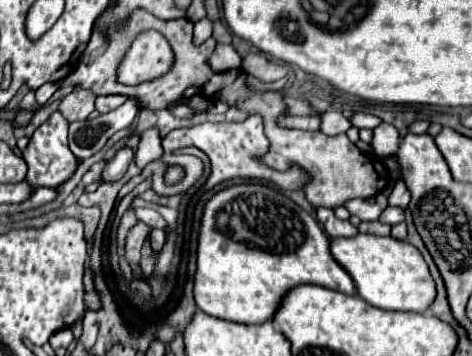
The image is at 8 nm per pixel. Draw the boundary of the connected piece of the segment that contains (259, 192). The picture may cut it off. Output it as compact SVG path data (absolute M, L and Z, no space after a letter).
M233 184L213 194L201 216L193 298L201 312L245 324L261 324L277 310L283 294L299 284L317 284L355 294L349 274L333 260L329 238L317 220L279 188Z

